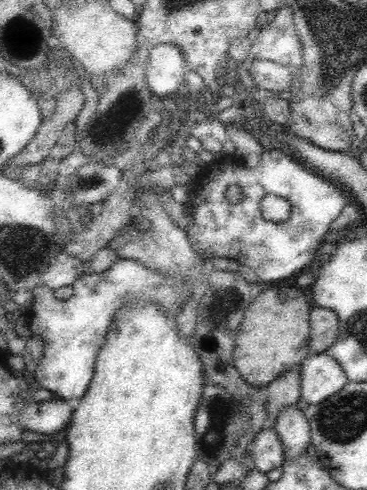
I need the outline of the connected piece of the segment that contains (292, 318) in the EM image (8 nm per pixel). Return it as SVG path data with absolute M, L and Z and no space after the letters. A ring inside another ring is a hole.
M263 287L262 293L247 306L236 331L234 366L253 387L265 389L285 371L301 365L311 353L321 353L338 340L338 317L331 308L315 306L293 287Z

